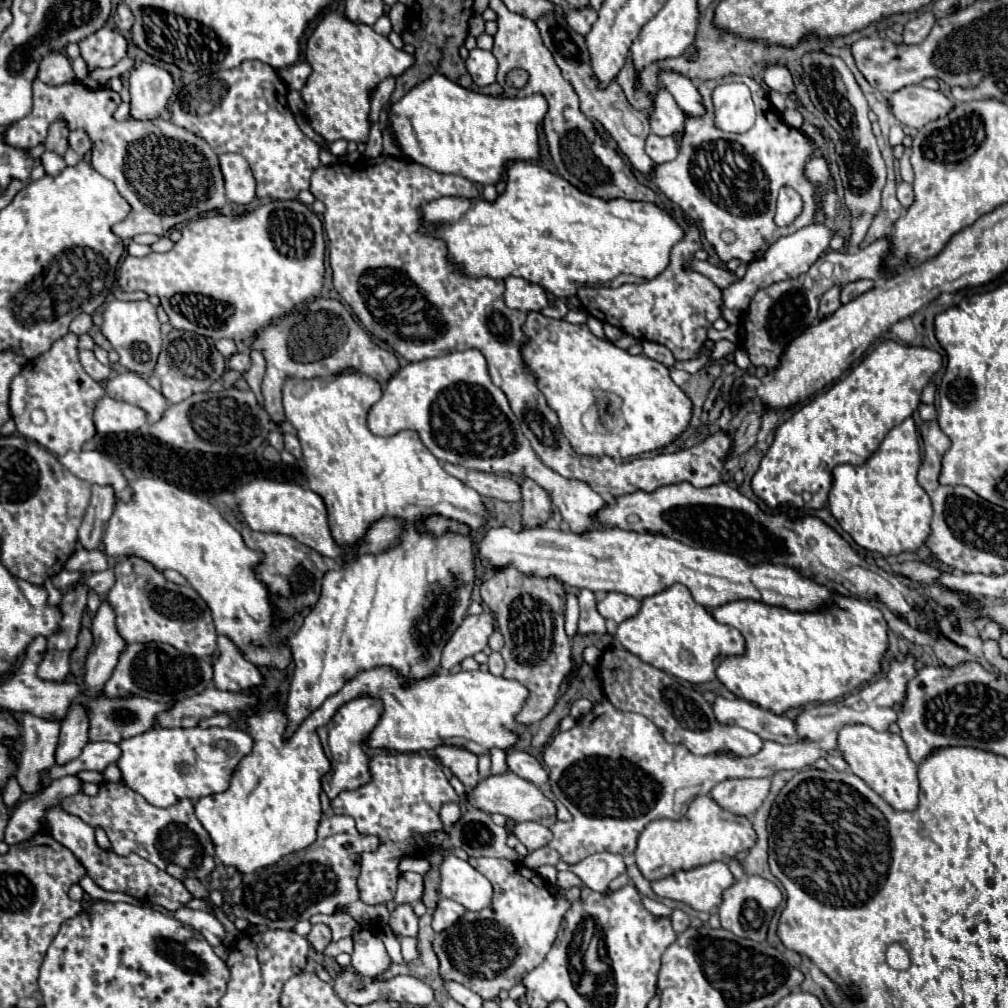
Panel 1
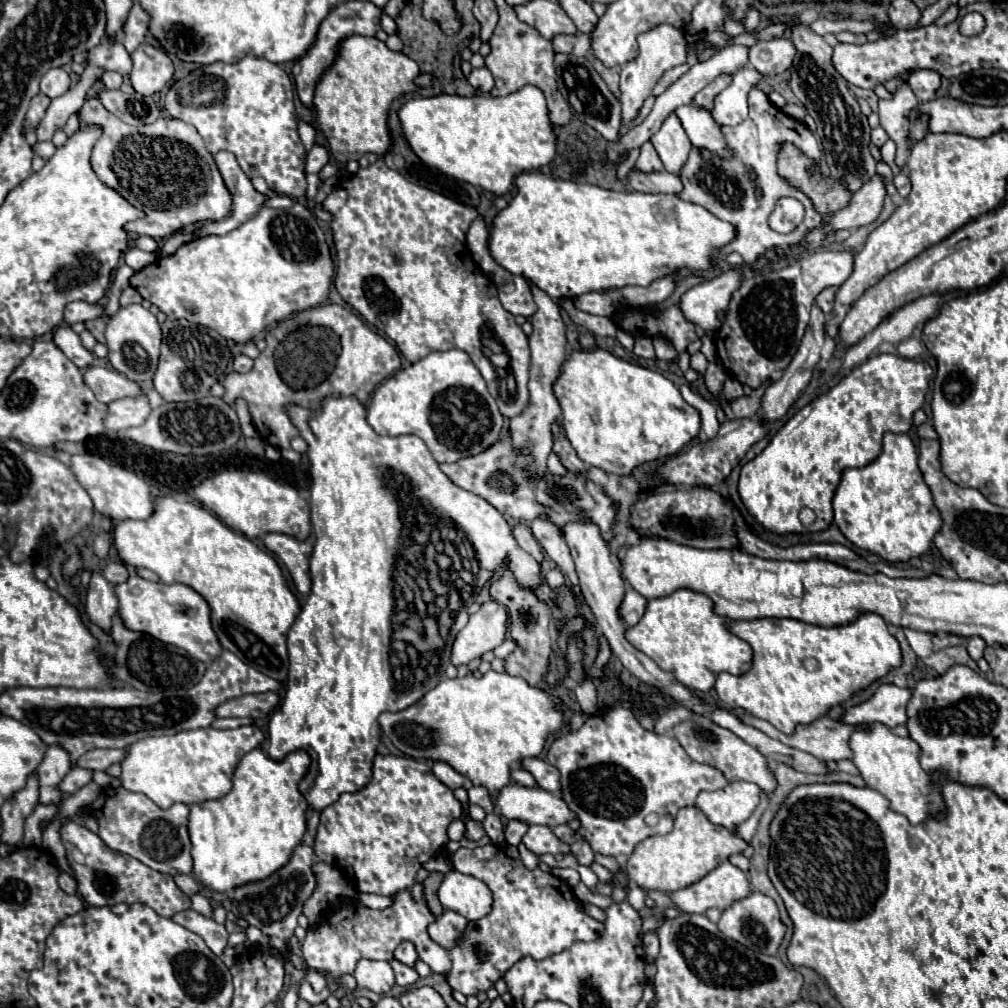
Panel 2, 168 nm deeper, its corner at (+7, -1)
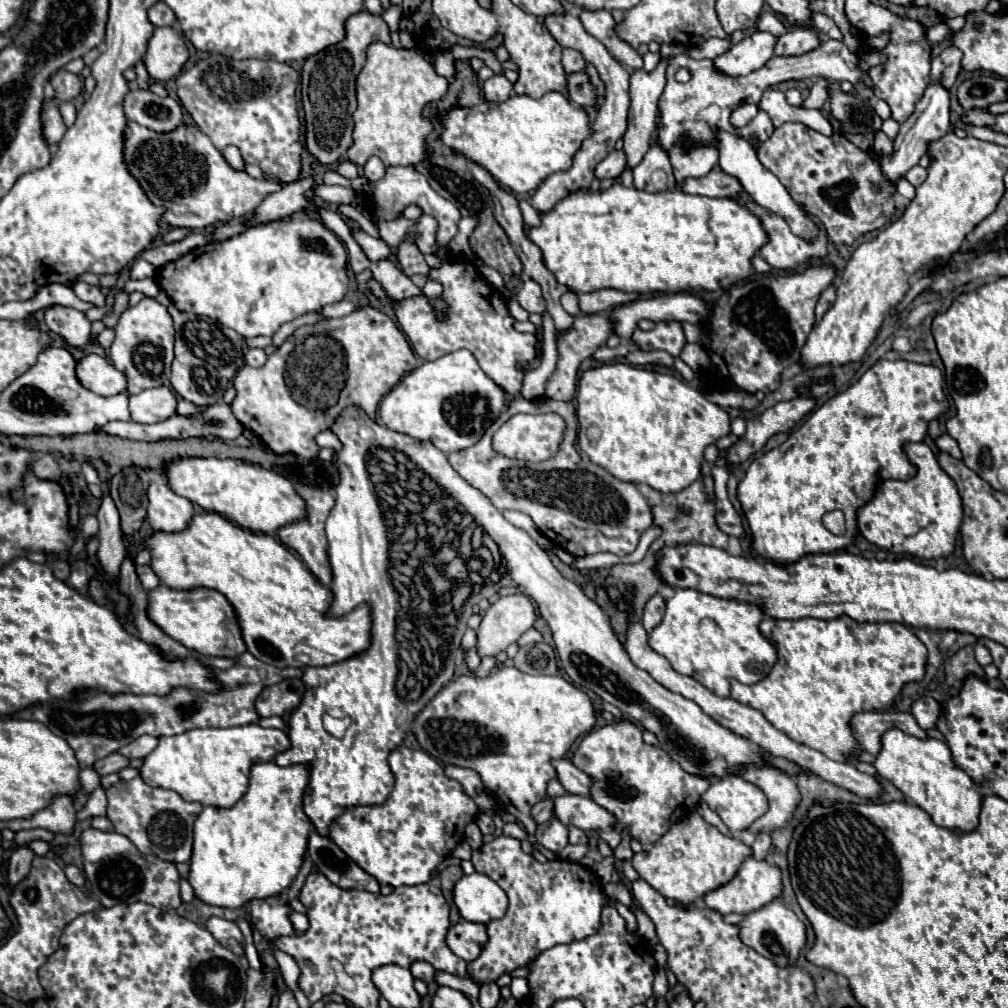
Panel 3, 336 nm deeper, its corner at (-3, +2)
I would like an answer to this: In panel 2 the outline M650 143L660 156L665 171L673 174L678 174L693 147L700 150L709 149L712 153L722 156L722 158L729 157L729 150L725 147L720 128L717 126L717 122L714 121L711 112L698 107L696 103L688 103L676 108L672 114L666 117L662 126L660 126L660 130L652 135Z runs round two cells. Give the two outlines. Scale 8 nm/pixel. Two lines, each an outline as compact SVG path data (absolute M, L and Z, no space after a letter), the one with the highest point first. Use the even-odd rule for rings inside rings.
M696 103L681 105L673 112L680 119L685 135L688 135L693 147L700 150L709 149L722 158L729 157L729 150L725 147L720 128L711 112L698 107Z
M674 112L666 117L660 130L652 135L650 143L660 156L665 171L673 174L678 174L686 162L690 150L693 149L688 135L685 135L680 119L676 117Z

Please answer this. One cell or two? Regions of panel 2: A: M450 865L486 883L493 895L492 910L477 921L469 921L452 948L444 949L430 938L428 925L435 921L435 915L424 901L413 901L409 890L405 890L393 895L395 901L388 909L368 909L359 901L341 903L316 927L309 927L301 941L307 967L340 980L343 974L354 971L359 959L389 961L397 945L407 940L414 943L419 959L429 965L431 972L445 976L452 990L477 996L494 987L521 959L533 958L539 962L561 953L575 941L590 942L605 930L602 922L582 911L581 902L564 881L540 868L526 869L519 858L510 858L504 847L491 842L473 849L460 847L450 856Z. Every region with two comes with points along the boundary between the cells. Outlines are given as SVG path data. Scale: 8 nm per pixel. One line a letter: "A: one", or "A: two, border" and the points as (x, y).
A: two, border (447, 949), (450, 966), (446, 975)

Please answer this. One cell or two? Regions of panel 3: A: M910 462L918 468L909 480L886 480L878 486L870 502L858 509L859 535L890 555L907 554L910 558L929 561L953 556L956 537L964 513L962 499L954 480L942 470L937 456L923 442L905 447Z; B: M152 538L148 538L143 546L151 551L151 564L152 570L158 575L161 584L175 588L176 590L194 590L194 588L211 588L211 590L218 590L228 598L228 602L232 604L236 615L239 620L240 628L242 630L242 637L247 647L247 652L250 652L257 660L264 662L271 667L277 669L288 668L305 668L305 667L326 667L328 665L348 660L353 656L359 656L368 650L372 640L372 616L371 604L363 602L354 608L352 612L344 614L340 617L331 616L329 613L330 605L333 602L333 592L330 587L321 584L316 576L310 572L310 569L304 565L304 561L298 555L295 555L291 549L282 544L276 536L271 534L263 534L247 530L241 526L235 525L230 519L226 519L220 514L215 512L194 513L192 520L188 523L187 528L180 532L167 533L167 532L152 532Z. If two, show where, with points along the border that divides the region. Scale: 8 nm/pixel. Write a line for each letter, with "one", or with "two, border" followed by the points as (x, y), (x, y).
A: one
B: one

